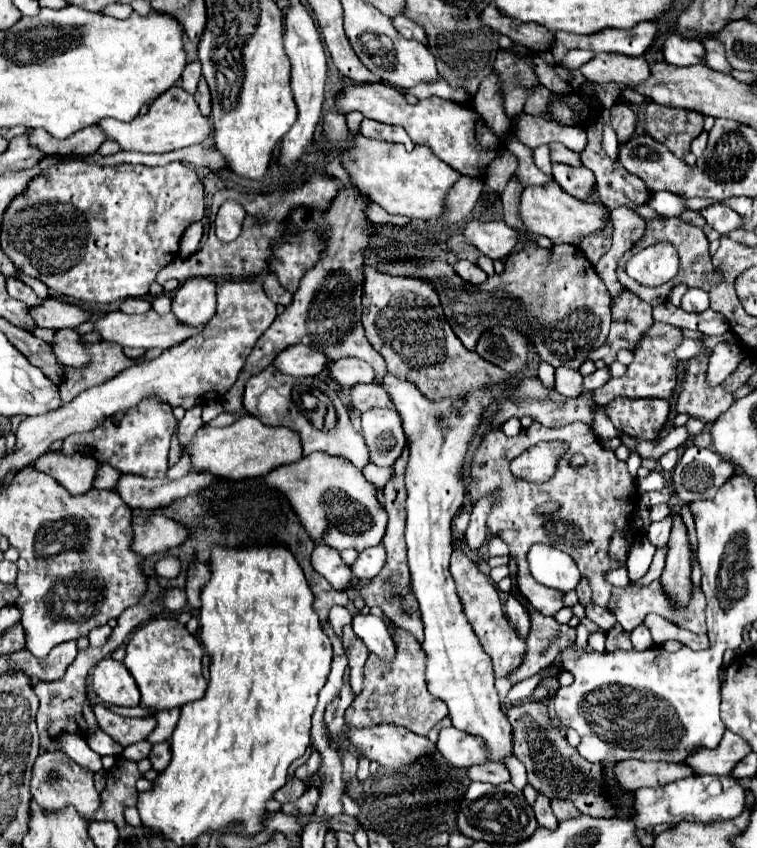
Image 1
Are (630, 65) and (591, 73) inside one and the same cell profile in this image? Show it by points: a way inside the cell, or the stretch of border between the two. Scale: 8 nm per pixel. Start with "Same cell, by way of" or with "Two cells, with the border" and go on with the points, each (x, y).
Same cell, by way of (610, 68)

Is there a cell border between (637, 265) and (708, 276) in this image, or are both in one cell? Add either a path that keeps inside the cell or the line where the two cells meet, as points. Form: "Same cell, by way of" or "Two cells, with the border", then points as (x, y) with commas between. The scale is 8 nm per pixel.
Two cells, with the border (635, 251), (651, 246), (656, 242), (671, 242), (679, 254), (680, 269), (675, 279), (670, 282)

